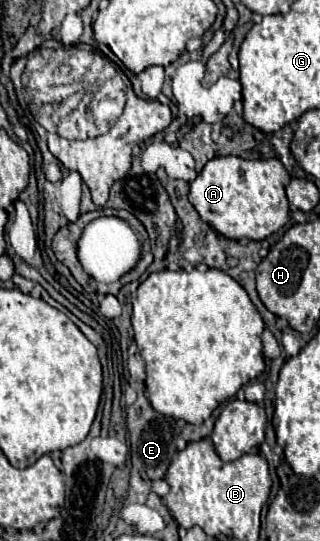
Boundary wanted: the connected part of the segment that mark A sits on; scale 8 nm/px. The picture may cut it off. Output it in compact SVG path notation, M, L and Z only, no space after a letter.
M215 157L191 183L189 201L201 221L219 235L227 239L245 237L261 241L289 221L289 203L283 187L285 175L287 171L279 159L247 161L241 157Z

